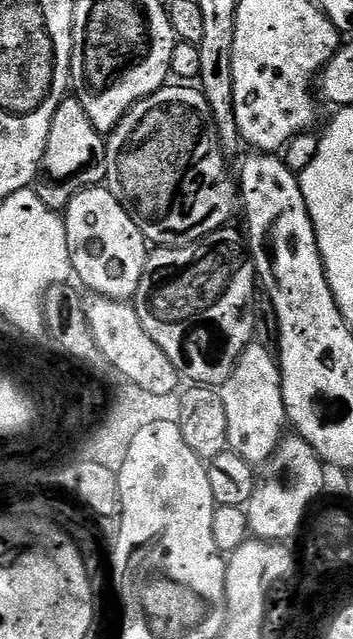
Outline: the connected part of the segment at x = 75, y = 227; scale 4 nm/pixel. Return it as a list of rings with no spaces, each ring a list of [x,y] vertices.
[[[106,186],[80,189],[63,211],[72,272],[92,294],[130,302],[145,271],[149,242]]]

